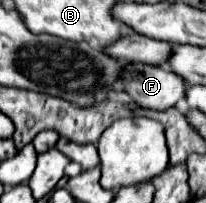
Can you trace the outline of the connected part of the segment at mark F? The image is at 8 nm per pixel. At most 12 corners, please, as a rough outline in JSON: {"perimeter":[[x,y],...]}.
{"perimeter":[[125,62],[123,90],[141,108],[165,110],[185,96],[163,66]]}

